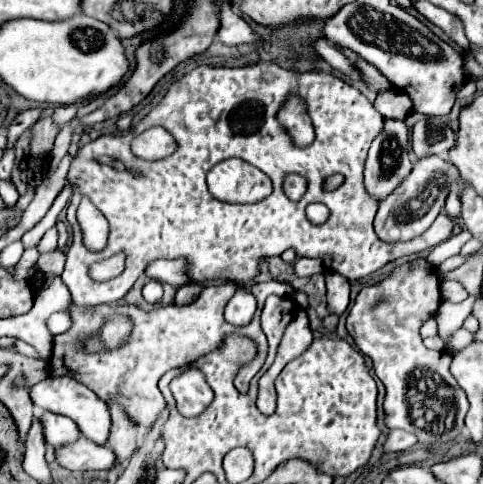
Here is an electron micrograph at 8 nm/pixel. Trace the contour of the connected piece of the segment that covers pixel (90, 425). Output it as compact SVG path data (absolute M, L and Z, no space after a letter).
M47 377L41 383L37 383L37 387L33 387L31 391L31 399L37 407L51 411L51 413L61 413L65 417L71 417L73 421L77 421L79 431L99 443L105 445L109 439L109 429L111 429L111 415L109 415L109 407L105 401L101 401L91 389L87 389L85 385L77 383L73 377Z

